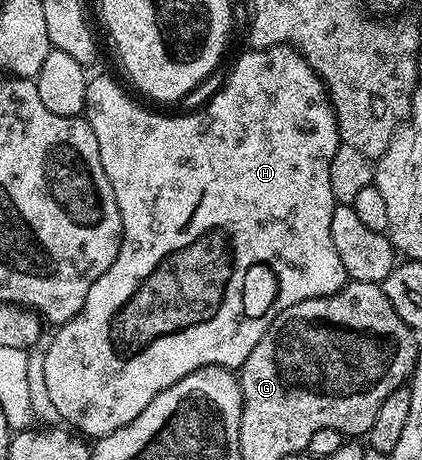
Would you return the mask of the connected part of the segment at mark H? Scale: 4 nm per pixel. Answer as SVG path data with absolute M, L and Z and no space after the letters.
M269 46L266 50L247 49L247 54L238 58L230 70L226 83L210 98L210 103L195 114L153 114L137 106L106 74L98 74L86 84L86 123L96 132L96 144L100 144L100 164L104 164L104 176L112 184L116 204L120 208L122 221L122 243L112 268L88 288L84 308L72 320L61 323L42 358L42 386L50 406L79 435L97 440L124 428L152 404L152 400L164 388L172 388L176 380L184 380L192 372L205 366L241 368L244 360L260 344L264 332L280 312L300 304L300 300L327 298L335 294L348 279L344 264L332 244L332 212L336 205L332 196L332 184L328 184L328 168L336 148L340 145L338 125L330 96L320 75L304 60L304 56L293 46Z

